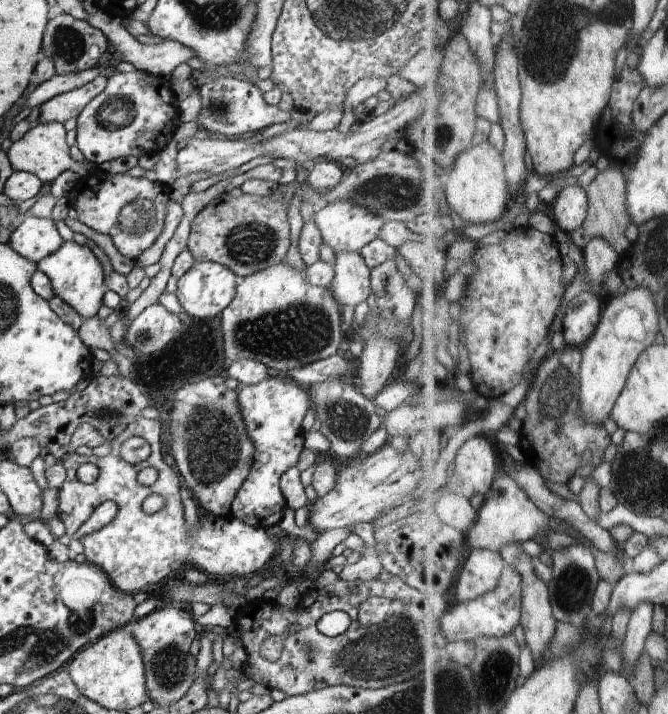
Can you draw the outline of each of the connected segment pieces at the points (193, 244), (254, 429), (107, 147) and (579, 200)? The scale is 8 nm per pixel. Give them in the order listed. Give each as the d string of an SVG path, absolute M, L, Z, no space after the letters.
M230 193L218 199L212 200L206 208L203 208L192 220L191 231L187 240L187 249L194 257L195 262L212 261L230 270L239 280L254 274L258 270L276 266L278 262L285 260L290 248L290 224L288 223L287 210L282 201L276 200L272 194L256 195L243 193L238 197L232 197Z
M278 375L268 377L256 386L239 384L234 392L238 397L246 434L254 444L254 454L250 472L233 500L232 515L250 526L266 529L278 525L288 508L280 488L280 477L289 468L297 466L298 457L304 450L305 433L300 423L311 407L310 397L300 385Z
M136 69L132 72L111 72L104 90L93 98L78 115L77 118L77 147L84 158L96 165L110 162L116 158L126 156L144 157L144 154L159 152L164 146L171 143L174 130L179 125L179 101L174 95L172 84L167 77L153 75Z
M570 185L559 193L554 204L554 221L567 232L573 233L582 228L589 219L591 198L587 187Z

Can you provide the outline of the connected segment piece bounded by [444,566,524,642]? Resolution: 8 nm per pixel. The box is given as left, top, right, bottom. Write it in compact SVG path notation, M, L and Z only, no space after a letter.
M514 566L506 567L503 574L501 585L494 590L476 600L466 602L453 601L453 606L444 616L444 632L454 640L477 640L484 636L504 636L505 633L511 633L518 624L523 622L523 597L524 597L524 576L518 572Z

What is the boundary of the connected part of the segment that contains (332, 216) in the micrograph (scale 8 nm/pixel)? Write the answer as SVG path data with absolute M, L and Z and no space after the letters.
M348 200L330 202L317 209L314 216L323 243L335 253L359 253L378 237L385 223L384 217Z

